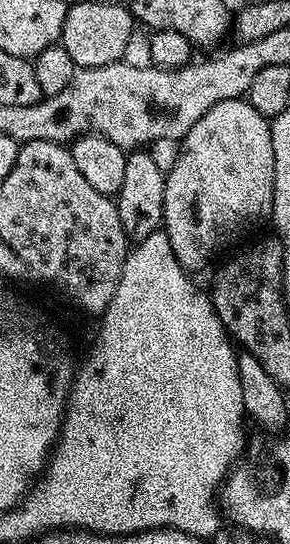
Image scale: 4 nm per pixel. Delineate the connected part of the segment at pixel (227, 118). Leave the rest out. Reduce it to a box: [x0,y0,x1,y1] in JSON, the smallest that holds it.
[162,97,274,272]

